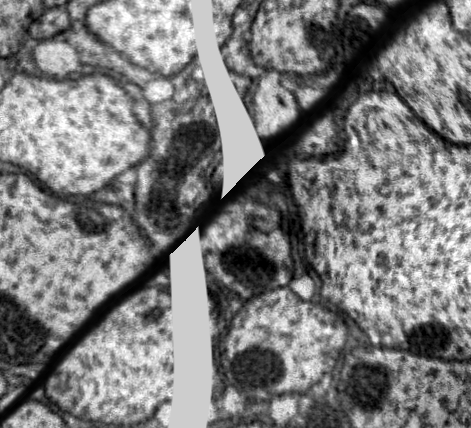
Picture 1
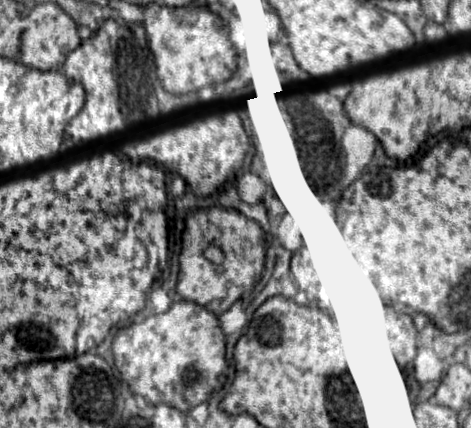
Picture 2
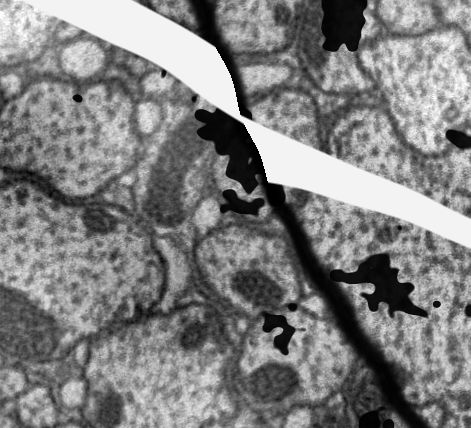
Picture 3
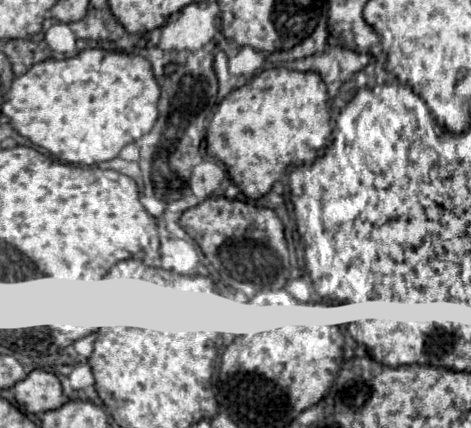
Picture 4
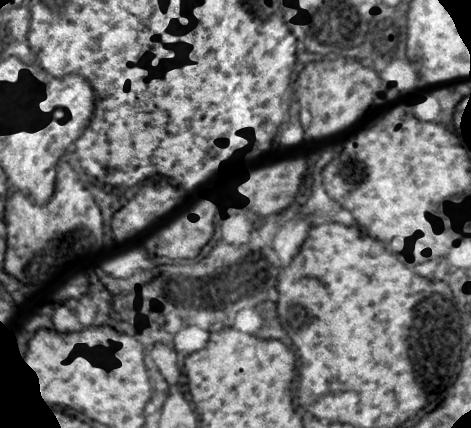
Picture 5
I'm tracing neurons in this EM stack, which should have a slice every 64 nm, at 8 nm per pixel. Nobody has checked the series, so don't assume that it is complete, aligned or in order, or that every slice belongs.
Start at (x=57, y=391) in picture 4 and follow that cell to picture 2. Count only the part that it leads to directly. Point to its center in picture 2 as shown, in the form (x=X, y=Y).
(x=459, y=389)

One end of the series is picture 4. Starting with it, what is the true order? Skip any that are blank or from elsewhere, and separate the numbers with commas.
4, 1, 3, 5, 2

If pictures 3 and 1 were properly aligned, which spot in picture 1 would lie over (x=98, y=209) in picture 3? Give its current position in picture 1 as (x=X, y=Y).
(x=94, y=209)

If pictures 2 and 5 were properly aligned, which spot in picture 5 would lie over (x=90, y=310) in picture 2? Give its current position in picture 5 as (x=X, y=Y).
(x=268, y=69)

